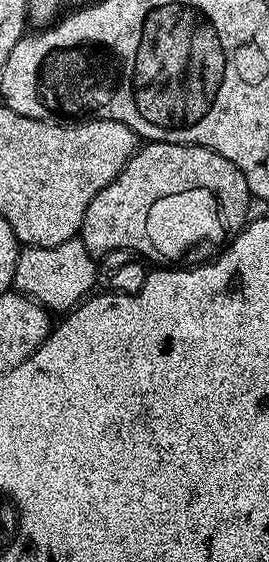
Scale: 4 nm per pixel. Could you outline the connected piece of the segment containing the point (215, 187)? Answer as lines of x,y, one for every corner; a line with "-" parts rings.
147,142
140,147
139,151
131,155
125,170
121,170
121,174
117,174
117,178
113,182
109,182
109,186
105,186
105,190
101,190
91,199
89,206
85,210
81,239
92,254
102,254
112,252
118,248
127,248
130,252
138,252
144,260
155,266
194,266
204,263
208,258
214,257
220,249
230,244
231,239
238,232
243,231
243,225
248,223
249,220
247,211
250,210
251,204
253,205
253,197
249,186
245,182
245,174
241,174
241,170
237,170
237,166
233,166
233,162
229,162
229,158
221,158
221,154
196,144

